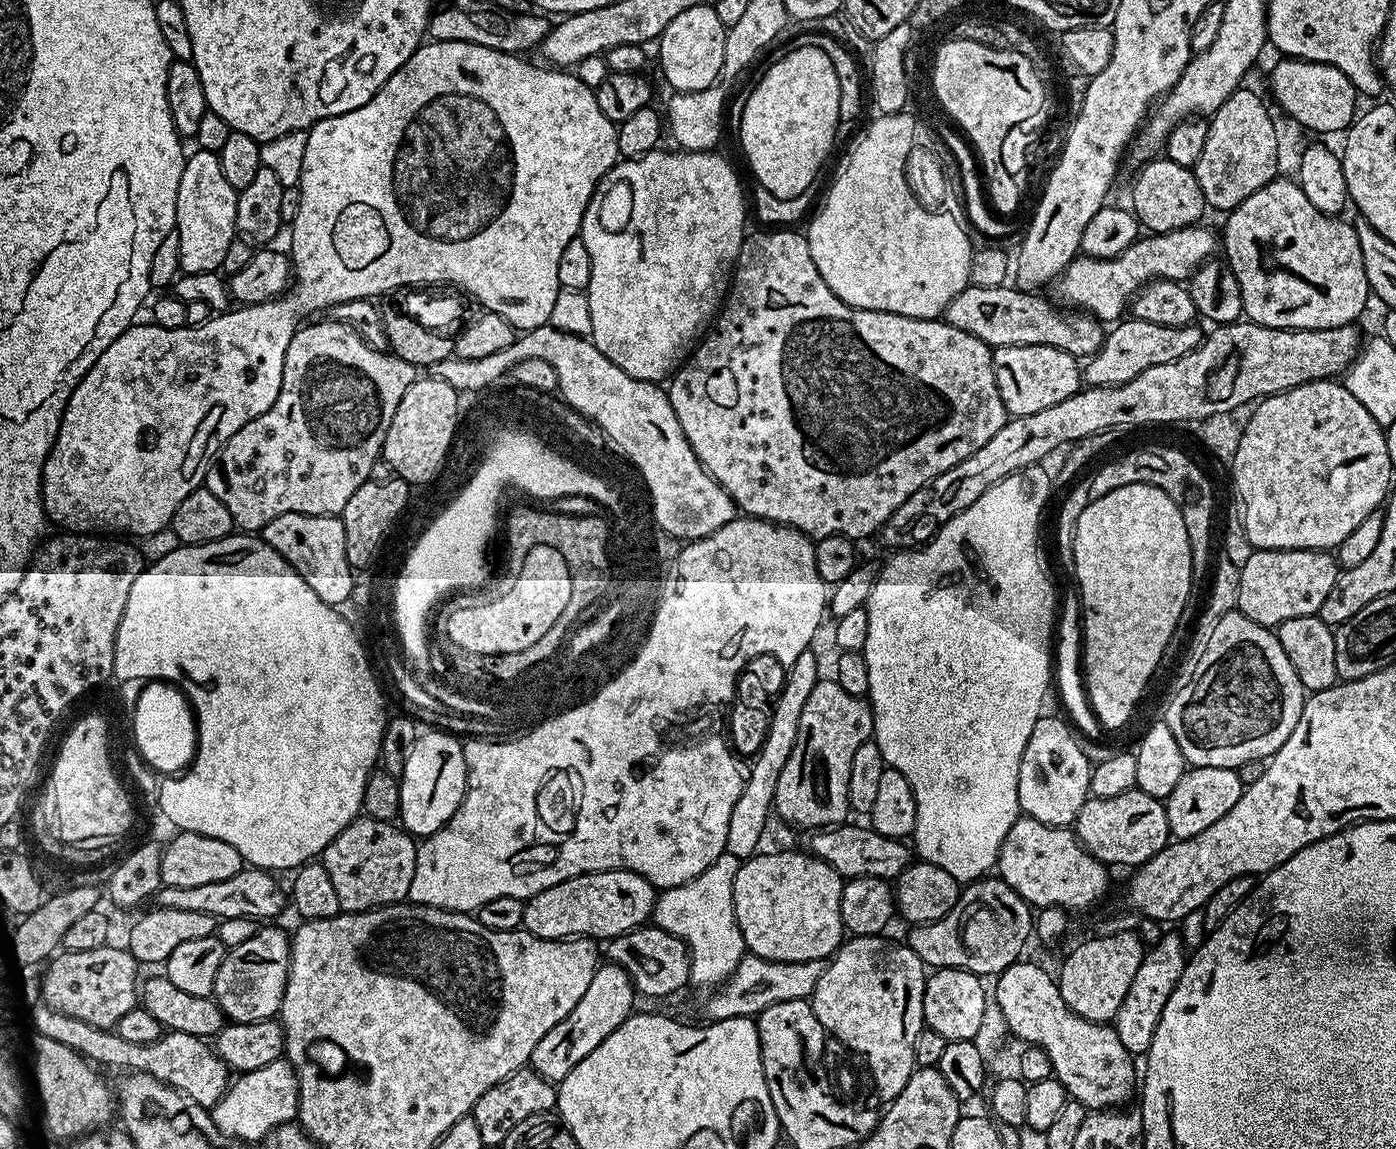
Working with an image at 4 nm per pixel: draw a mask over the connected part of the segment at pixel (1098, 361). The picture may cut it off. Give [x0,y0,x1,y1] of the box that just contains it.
[1082,318,1202,388]

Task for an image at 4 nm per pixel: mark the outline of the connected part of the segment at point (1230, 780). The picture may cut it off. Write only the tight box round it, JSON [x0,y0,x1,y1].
[1163,767,1245,840]

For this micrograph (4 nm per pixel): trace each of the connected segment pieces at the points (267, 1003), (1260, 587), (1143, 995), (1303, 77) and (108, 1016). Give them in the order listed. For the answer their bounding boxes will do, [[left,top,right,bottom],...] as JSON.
[[212,927,292,1024],[1236,548,1341,629],[1114,930,1186,1058],[1272,58,1358,133],[42,946,138,1029]]

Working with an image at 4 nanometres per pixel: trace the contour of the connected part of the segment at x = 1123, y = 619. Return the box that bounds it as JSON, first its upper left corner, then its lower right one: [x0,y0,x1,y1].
[1071,484,1193,729]

